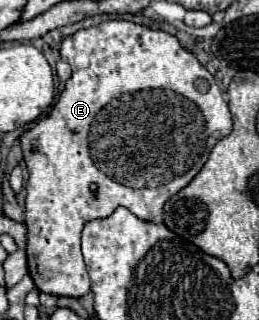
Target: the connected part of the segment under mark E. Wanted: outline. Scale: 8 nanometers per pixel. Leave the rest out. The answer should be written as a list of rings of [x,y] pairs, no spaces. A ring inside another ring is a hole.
[[[104,21],[96,27],[90,29],[80,29],[78,33],[62,39],[60,43],[60,55],[64,61],[70,63],[72,67],[72,77],[66,81],[64,91],[58,97],[58,103],[54,105],[54,109],[50,111],[48,117],[40,119],[32,129],[24,131],[20,135],[20,145],[23,153],[23,161],[26,161],[28,167],[28,183],[26,183],[26,227],[28,227],[28,247],[26,247],[26,255],[28,255],[28,273],[34,279],[36,287],[44,293],[50,295],[68,295],[68,297],[84,297],[90,291],[90,277],[86,271],[86,265],[82,261],[82,253],[80,253],[80,231],[82,225],[86,221],[98,219],[98,217],[108,217],[112,215],[112,211],[116,207],[128,207],[134,215],[138,215],[140,219],[158,219],[162,213],[164,203],[178,193],[180,189],[184,189],[202,169],[202,165],[206,163],[210,149],[232,131],[232,115],[228,111],[228,103],[222,97],[222,91],[218,89],[214,77],[198,63],[198,59],[184,51],[182,45],[178,43],[178,39],[174,35],[168,35],[164,31],[158,29],[150,29],[144,25],[136,25],[130,21]],[[90,183],[96,185],[96,191],[90,189]]]

